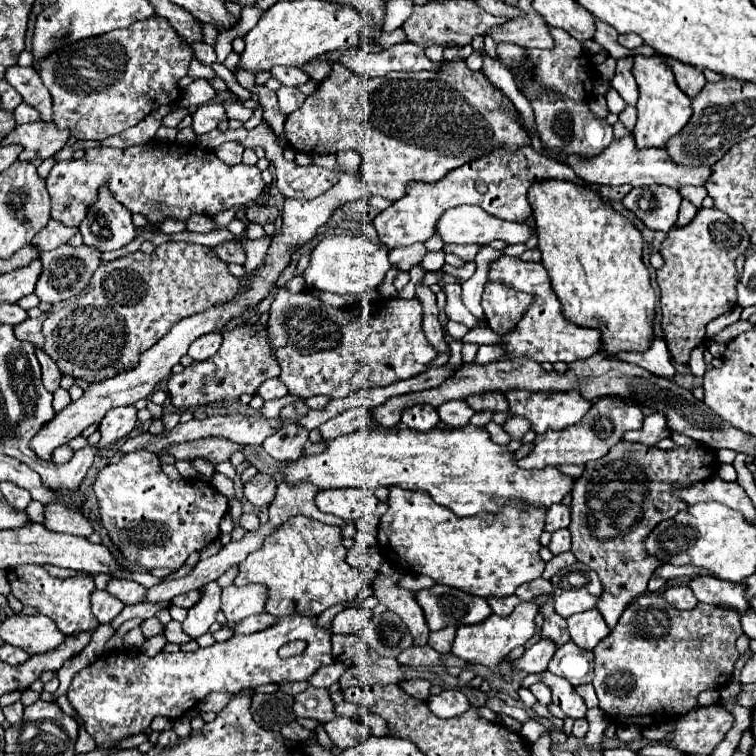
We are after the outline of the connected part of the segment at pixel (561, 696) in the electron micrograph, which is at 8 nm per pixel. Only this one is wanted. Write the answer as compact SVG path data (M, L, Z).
M543 671L541 675L543 675L543 683L549 685L553 691L553 703L559 705L567 717L583 719L587 707L585 707L585 701L581 699L581 695L577 695L577 691L573 691L575 687L567 679L557 677L549 671Z

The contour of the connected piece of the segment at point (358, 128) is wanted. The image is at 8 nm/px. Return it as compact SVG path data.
M443 61L441 63L441 73L427 73L427 71L419 71L419 73L405 73L405 79L399 79L399 87L393 87L393 81L397 79L369 79L369 81L363 81L357 73L341 67L341 65L333 65L331 69L331 75L327 79L323 79L319 83L319 89L309 95L305 99L305 103L287 115L287 121L285 121L285 139L287 143L291 145L291 149L295 149L297 153L307 153L307 155L335 155L339 151L357 151L361 155L361 175L363 175L363 181L367 185L367 191L369 195L381 195L389 201L397 201L401 197L407 195L407 185L413 181L413 179L421 179L421 181L427 181L427 183L435 183L437 179L441 179L443 175L447 175L449 171L477 159L477 157L483 157L483 155L489 155L493 149L497 147L505 147L509 151L521 147L521 145L529 145L529 135L523 131L523 127L515 121L515 107L513 103L499 91L495 89L487 77L479 71L479 73L473 73L467 69L467 65L463 61L457 61L457 63L447 63Z

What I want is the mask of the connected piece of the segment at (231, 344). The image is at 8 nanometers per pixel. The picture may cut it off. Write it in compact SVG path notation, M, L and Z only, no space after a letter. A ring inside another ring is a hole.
M237 325L231 331L223 331L223 345L211 357L211 361L217 365L217 371L211 375L201 375L199 363L193 363L185 367L183 373L171 375L169 379L169 395L177 409L189 409L197 405L207 405L213 401L231 401L237 399L243 393L255 395L257 387L271 377L279 377L279 365L273 357L273 349L267 339L267 331L253 333L251 325Z

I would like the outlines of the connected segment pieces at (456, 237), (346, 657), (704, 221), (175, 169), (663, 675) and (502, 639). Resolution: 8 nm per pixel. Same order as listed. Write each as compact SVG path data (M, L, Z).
M455 207L445 211L441 219L437 221L437 231L435 231L445 245L489 245L493 239L503 239L509 245L513 243L525 243L531 237L531 229L523 223L513 223L513 221L501 221L487 211L481 211L481 207Z
M331 635L331 643L335 659L347 667L339 679L341 689L353 685L399 683L403 679L397 659L377 655L359 635Z
M699 209L695 219L685 227L673 227L665 241L661 243L659 253L665 259L665 265L657 269L657 283L661 289L661 329L667 341L671 361L673 363L687 363L689 355L695 347L705 343L705 325L719 315L731 311L737 305L737 269L735 259L745 253L749 247L749 235L741 227L741 223L733 221L729 215L721 213L719 209Z
M147 143L127 149L95 147L87 149L81 159L55 163L47 177L47 191L51 199L51 217L79 227L91 205L97 203L99 189L107 185L111 195L131 213L141 213L149 223L163 223L165 219L187 221L191 215L217 215L227 209L247 205L261 195L265 183L261 171L253 165L225 165L209 149L197 145Z
M645 593L641 595L641 599L635 599L633 603L629 603L629 607L623 611L617 627L611 629L611 633L593 649L595 653L595 679L593 679L593 687L595 687L595 693L599 697L599 707L613 719L619 719L621 723L627 723L627 725L643 725L643 719L647 723L655 723L655 721L661 721L665 719L667 715L683 715L687 713L689 709L693 709L697 705L697 695L701 691L707 691L707 689L719 689L721 685L725 685L733 673L731 665L735 667L735 661L739 657L737 653L737 647L735 647L735 641L737 637L741 635L741 623L739 623L739 613L735 611L725 611L721 607L709 607L709 605L699 605L691 611L673 611L673 605L671 603L665 603L665 599L659 595L659 593Z
M541 595L539 599L533 599L533 601L521 601L515 607L515 611L507 617L499 617L499 615L493 613L477 625L459 627L451 653L465 659L465 661L475 663L475 665L485 665L489 669L497 669L497 665L509 655L511 649L525 645L533 637L533 633L535 633L535 615L539 613L539 609L545 601L547 601L547 595Z

